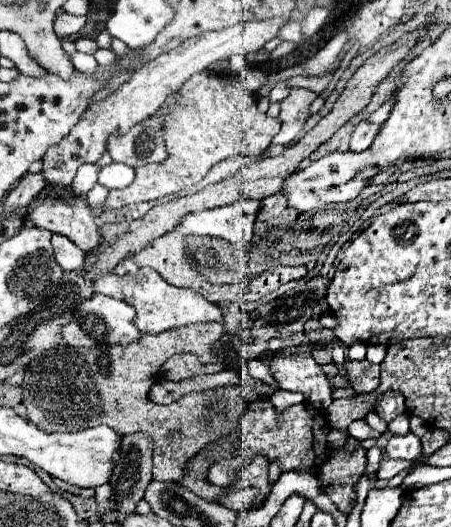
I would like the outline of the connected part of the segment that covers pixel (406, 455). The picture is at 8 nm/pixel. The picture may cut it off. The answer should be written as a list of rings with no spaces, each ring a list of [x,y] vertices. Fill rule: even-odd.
[[[407,433],[407,435],[393,435],[387,443],[387,455],[391,459],[407,459],[407,461],[415,461],[421,457],[423,445],[421,439],[415,433]]]

